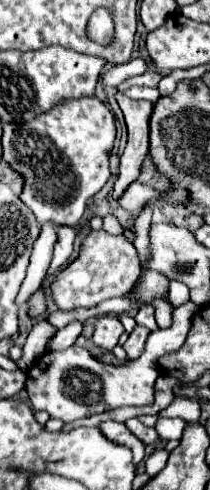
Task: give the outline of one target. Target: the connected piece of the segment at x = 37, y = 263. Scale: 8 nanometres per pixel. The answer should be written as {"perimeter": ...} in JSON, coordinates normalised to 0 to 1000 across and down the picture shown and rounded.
{"perimeter":[[[229,451],[219,459],[200,459],[200,471],[162,496],[162,512],[143,524],[143,541],[133,541],[133,557],[124,569],[95,586],[95,598],[76,606],[86,622],[124,618],[133,606],[181,594],[181,586],[200,582],[200,569],[219,565],[229,541],[248,533],[248,512],[257,512],[257,496],[267,496],[267,459],[248,451]]]}

